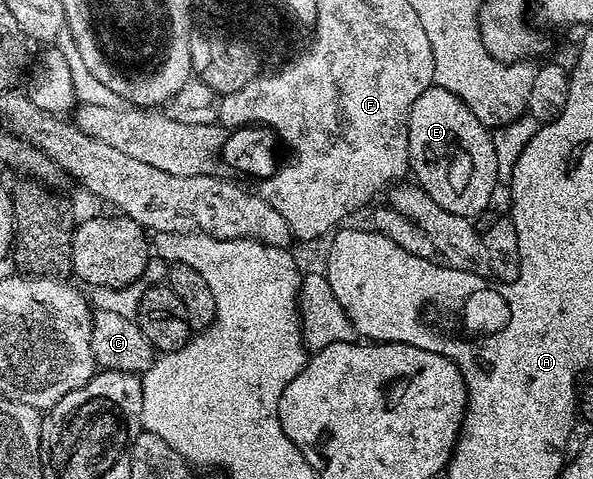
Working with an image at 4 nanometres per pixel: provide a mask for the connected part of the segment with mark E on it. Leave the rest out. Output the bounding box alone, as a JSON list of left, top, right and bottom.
[408,85,498,217]

